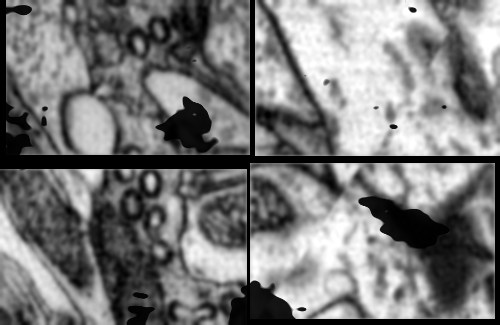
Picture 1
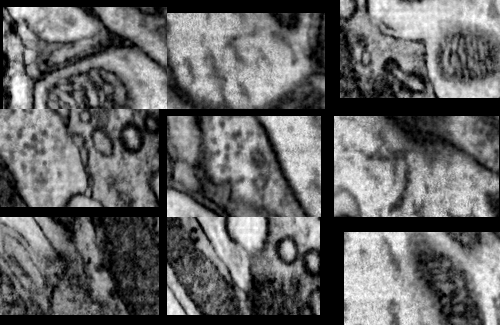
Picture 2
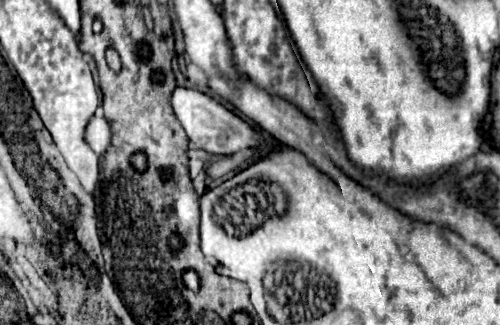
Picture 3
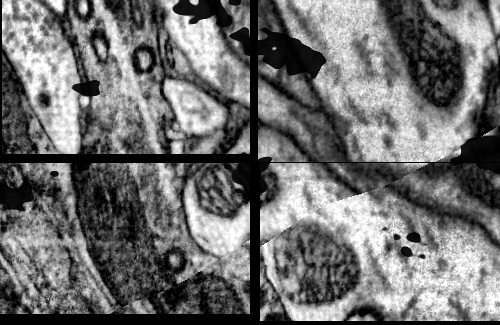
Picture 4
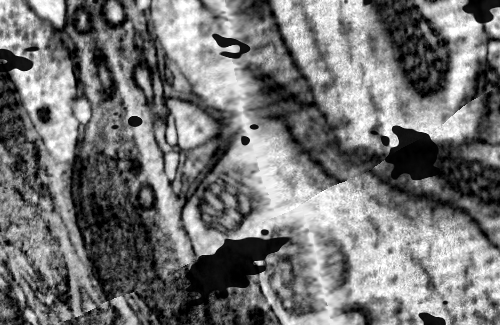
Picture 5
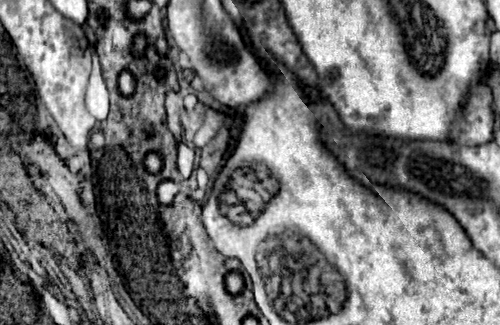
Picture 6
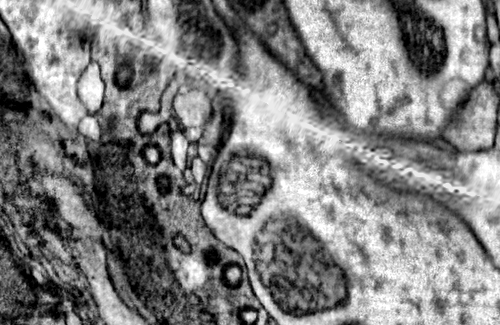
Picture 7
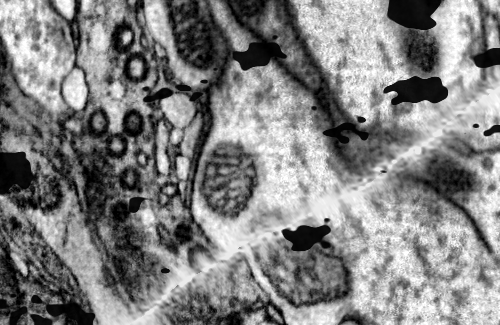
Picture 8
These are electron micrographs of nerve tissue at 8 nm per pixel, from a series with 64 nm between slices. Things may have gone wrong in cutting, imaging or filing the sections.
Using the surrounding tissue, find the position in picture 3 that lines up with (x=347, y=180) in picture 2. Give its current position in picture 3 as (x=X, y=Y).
(x=352, y=293)

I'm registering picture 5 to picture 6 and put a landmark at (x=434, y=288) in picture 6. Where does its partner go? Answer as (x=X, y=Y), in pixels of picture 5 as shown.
(x=437, y=265)

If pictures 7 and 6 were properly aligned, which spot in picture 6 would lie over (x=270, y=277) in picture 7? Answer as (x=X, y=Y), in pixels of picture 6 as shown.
(x=272, y=284)

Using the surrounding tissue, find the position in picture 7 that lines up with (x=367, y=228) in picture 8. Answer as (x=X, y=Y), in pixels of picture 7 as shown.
(x=366, y=236)

